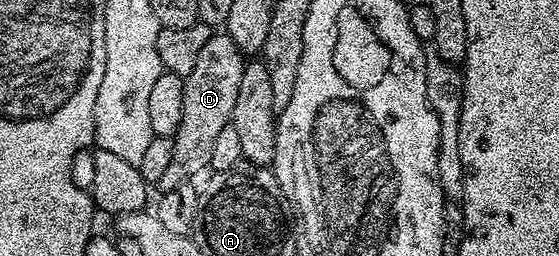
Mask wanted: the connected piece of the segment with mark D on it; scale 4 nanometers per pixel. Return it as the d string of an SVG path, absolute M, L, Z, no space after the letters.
M211 34L192 73L184 76L184 110L180 113L180 125L172 136L172 162L164 172L164 177L160 177L156 184L159 192L176 189L182 183L191 182L195 178L193 175L201 167L209 168L216 136L220 129L224 129L224 125L231 122L232 109L236 109L236 89L240 89L240 73L244 73L246 64L242 50L230 40L229 35Z

